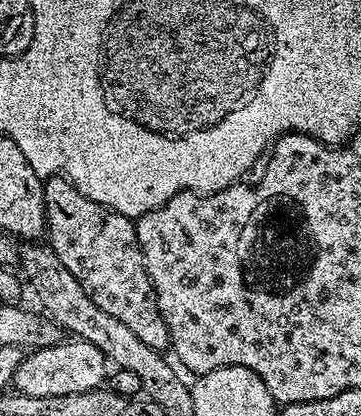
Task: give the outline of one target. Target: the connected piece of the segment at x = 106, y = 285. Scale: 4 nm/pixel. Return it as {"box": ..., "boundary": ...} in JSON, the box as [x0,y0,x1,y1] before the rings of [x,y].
{"box":[44,175,170,350],"boundary":[[[58,175],[48,178],[44,186],[47,244],[55,251],[55,255],[59,255],[63,267],[67,267],[67,271],[71,271],[75,279],[79,279],[79,287],[83,287],[83,291],[91,295],[91,303],[95,303],[95,307],[107,311],[107,315],[115,315],[115,319],[127,326],[141,342],[147,343],[147,347],[168,350],[170,344],[167,323],[163,323],[163,315],[159,315],[153,284],[143,263],[136,224],[122,213],[95,203],[95,199],[84,197],[66,177]]]}

